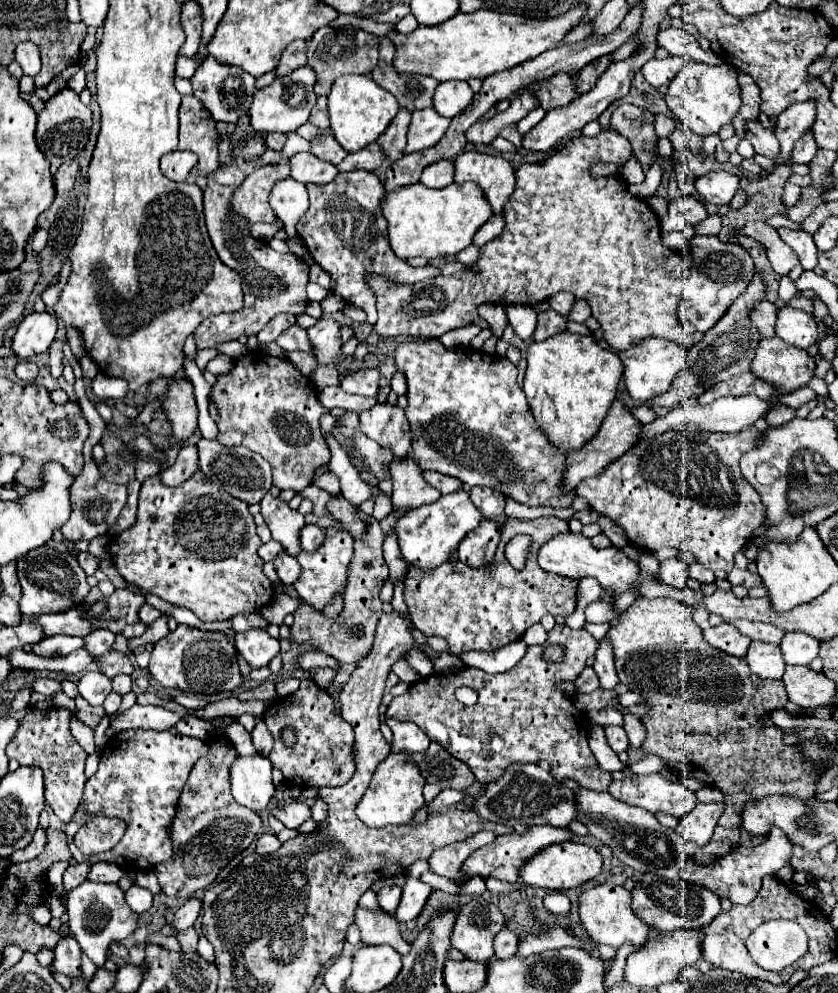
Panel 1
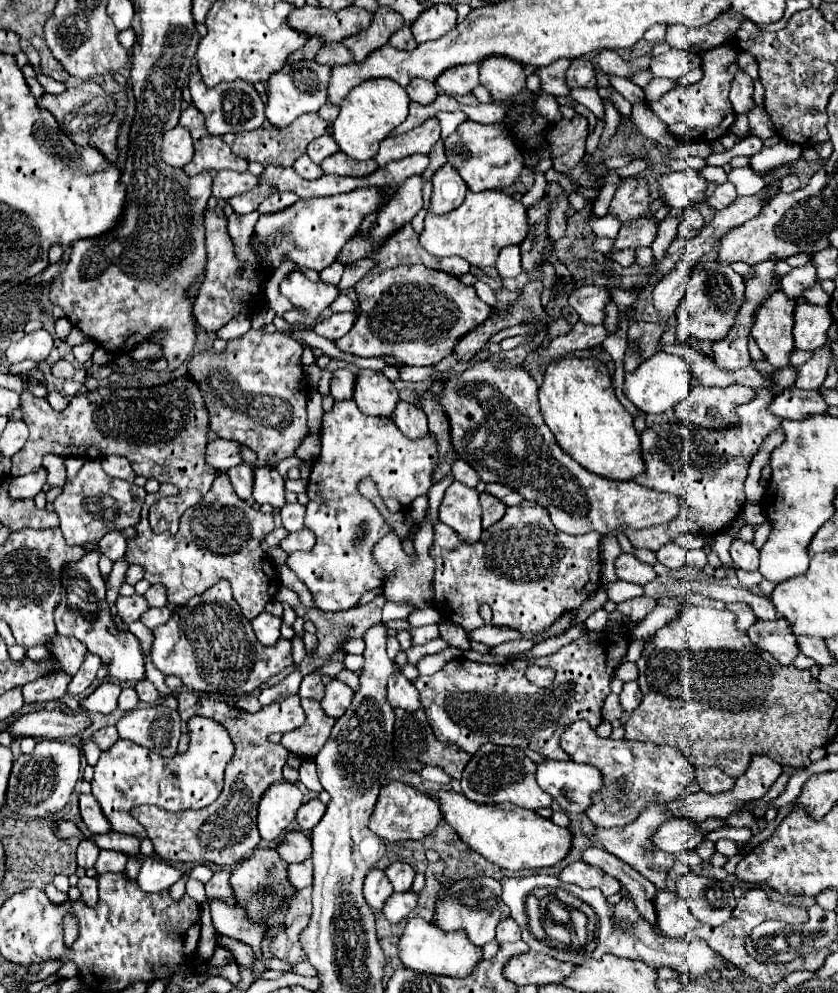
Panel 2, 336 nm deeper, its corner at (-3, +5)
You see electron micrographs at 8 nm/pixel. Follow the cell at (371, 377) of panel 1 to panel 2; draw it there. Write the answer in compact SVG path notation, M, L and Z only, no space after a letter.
M336 370L330 384L330 394L334 396L334 400L352 398L354 380L356 380L356 374L352 374L350 370Z

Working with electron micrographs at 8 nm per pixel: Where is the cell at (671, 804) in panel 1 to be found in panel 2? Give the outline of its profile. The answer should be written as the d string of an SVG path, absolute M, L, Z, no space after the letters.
M576 720L566 726L560 736L560 746L566 750L574 762L594 764L604 776L604 788L598 798L594 798L594 806L586 812L588 818L600 828L626 826L638 818L642 810L650 804L666 804L682 796L686 786L694 780L694 768L686 762L686 756L680 750L670 746L654 746L650 742L638 740L614 740L614 738L598 738L588 722Z

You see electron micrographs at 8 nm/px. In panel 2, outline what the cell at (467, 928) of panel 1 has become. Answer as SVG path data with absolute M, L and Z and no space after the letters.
M462 878L456 882L456 886L452 888L452 896L444 896L438 904L436 910L436 924L446 930L446 932L456 932L456 930L464 930L468 940L474 946L482 946L490 940L494 940L494 930L498 926L498 922L502 918L508 918L510 910L508 906L502 902L502 888L500 882L494 878Z

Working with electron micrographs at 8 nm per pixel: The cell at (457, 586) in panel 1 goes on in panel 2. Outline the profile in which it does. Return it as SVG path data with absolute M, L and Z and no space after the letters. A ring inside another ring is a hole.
M526 500L524 504L508 508L504 518L490 526L490 530L484 530L480 542L474 546L458 544L454 530L438 522L430 556L436 564L432 604L444 620L462 626L466 632L484 626L478 614L482 602L492 608L494 626L510 626L522 634L540 632L552 626L564 612L578 608L602 584L600 534L562 534L554 530L554 524L538 502ZM532 530L544 532L546 538L530 534Z

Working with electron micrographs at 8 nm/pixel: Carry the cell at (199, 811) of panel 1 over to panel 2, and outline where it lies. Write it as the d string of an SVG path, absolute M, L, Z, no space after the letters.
M180 692L178 696L178 712L181 718L181 737L177 752L186 752L189 745L188 720L192 716L212 718L222 722L234 742L234 756L230 758L224 772L224 790L216 802L202 810L186 810L186 812L164 812L156 806L136 806L130 814L146 828L148 838L154 844L156 856L166 862L192 862L192 864L216 864L216 866L232 866L238 860L248 858L260 844L260 834L256 828L256 812L258 802L272 782L280 782L282 766L288 760L288 750L280 744L270 744L266 738L272 732L290 732L300 728L306 722L306 714L300 706L300 696L292 694L272 704L264 706L260 712L250 714L238 710L234 706L226 706L224 702L216 702L208 696L198 696L194 692Z

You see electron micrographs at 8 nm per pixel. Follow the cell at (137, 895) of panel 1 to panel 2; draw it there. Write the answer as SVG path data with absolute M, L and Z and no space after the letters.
M146 858L136 882L144 892L154 894L154 892L168 890L180 876L182 876L180 870L172 868L168 862L160 858Z

